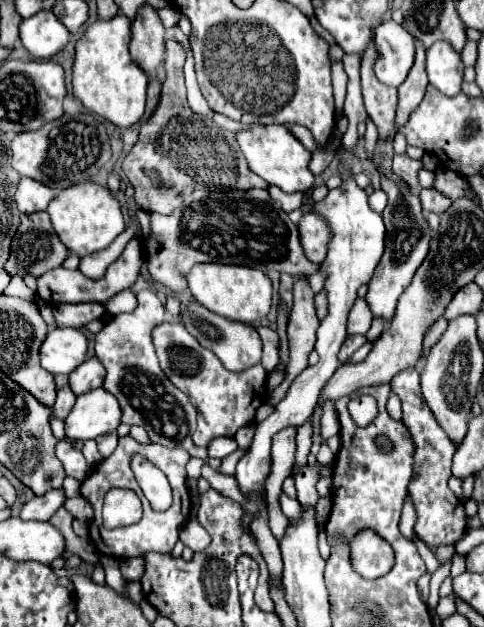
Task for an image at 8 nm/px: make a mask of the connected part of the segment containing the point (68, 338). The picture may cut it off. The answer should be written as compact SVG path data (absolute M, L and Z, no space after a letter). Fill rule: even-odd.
M50 329L40 347L40 365L56 375L68 375L86 359L86 335L80 329Z

